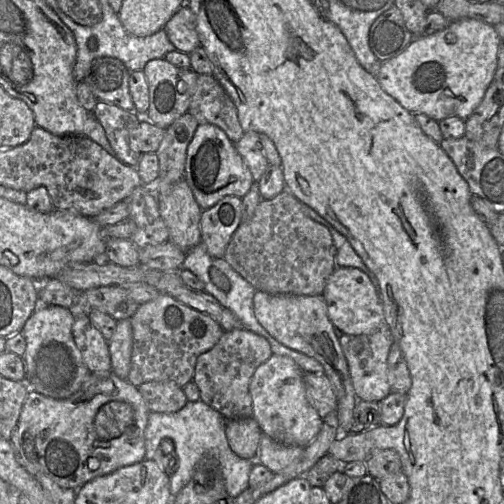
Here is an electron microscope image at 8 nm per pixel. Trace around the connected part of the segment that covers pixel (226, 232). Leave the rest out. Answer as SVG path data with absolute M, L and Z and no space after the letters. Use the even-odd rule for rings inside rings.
M225 196L211 208L202 211L201 242L212 257L223 258L226 247L241 222L241 203L240 197Z

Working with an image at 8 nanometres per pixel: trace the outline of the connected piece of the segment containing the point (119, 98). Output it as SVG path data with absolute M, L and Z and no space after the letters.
M101 57L92 61L82 82L89 86L97 101L135 112L129 92L130 73L120 60Z

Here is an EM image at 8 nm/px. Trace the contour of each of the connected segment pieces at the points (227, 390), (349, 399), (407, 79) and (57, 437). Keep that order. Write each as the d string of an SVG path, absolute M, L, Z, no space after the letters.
M244 328L224 331L217 344L197 358L192 381L199 388L200 400L226 419L252 417L253 403L249 384L257 367L272 354L270 344L263 336Z
M256 290L253 309L261 326L278 342L322 364L324 374L331 381L337 397L337 418L341 434L350 433L354 409L359 400L354 391L347 360L335 333L335 326L328 317L327 304L323 295L269 294Z
M471 18L454 20L451 21L445 29L440 30L432 35L415 37L403 52L382 63L380 71L377 75L377 80L386 93L392 96L401 104L401 106L403 106L412 114L423 113L438 122L448 117L459 117L463 120L466 120L481 103L494 78L495 72L498 68L498 48L499 37L494 26Z
M111 370L106 372L91 373L84 381L80 389L72 396L66 399L54 399L45 396L41 393L38 393L33 389L30 389L23 403L16 427L19 430L19 435L22 436L21 439L23 439L23 434L25 432L29 432L33 436L40 458L40 470L43 471L48 477L50 477L62 488L74 489L77 491L85 483L91 481L96 477L110 474L121 467L132 465L145 459L145 429L147 426L149 413L150 410L147 408L143 396L141 395L138 387L132 385L130 382L128 382L128 380L119 378Z

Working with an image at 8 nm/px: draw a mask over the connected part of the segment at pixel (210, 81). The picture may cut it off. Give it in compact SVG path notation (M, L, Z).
M198 75L188 113L198 124L218 126L233 143L244 134L235 104L213 75Z

